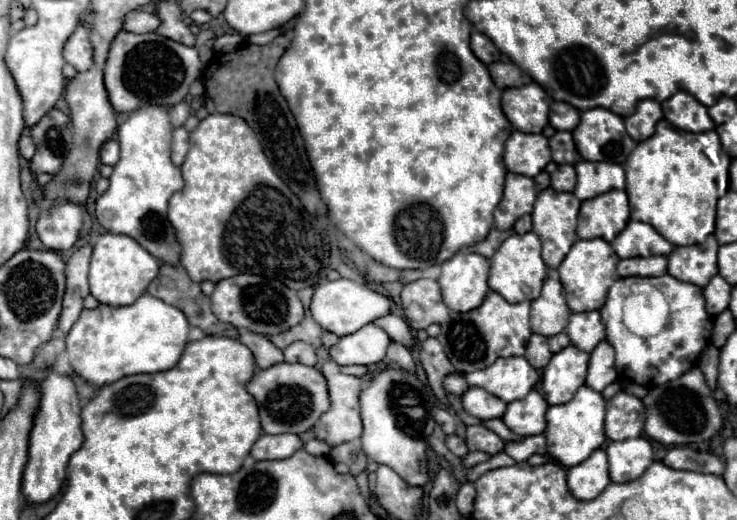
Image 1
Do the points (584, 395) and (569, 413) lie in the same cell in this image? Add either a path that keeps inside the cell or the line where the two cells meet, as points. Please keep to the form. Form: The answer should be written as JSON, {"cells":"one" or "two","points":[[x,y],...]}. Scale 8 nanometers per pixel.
{"cells":"one","points":[[582,406]]}

